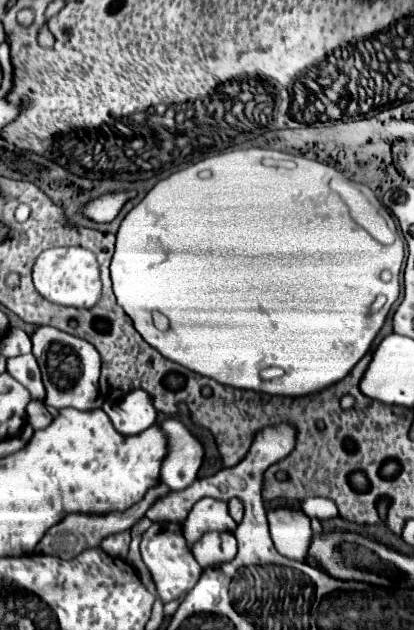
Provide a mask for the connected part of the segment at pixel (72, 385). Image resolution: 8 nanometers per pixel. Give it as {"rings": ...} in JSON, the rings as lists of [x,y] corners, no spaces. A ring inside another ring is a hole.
{"rings":[[[40,326],[32,334],[32,354],[38,360],[42,370],[42,381],[46,390],[44,402],[54,408],[76,408],[76,410],[94,410],[100,408],[98,378],[100,378],[100,354],[92,344],[72,334],[66,334],[52,326]]]}

